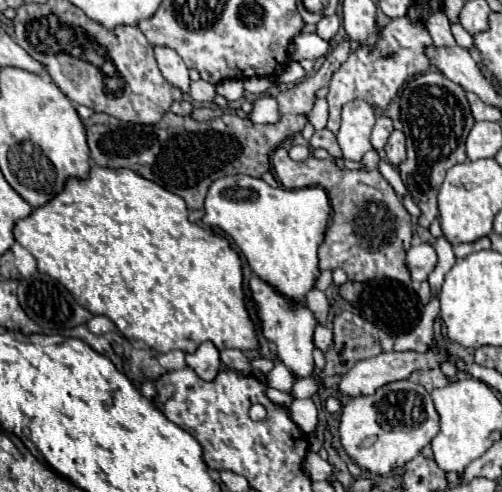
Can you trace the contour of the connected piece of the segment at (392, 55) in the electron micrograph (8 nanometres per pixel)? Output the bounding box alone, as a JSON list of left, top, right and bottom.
[326,16,432,134]

